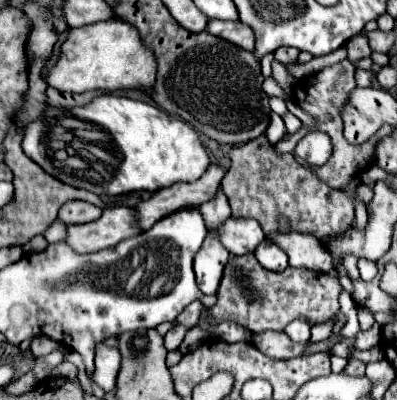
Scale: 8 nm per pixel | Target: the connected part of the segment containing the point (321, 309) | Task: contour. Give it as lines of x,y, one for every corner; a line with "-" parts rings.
244,254
244,256
232,256
224,268
224,278
220,282
220,288
216,292
218,302
216,306
211,308
208,316
212,319
211,325
205,324
205,331
213,330
215,323
220,323
222,320
234,320
238,324
242,324
244,328
248,328
250,332
258,334
258,332
266,332
266,330
284,330
286,324
290,324
296,316
306,316
312,324
318,322
326,322
330,320
336,312
338,312
338,294
340,294
340,284
338,280
332,280
326,274
318,274
314,270
306,270
306,268
292,268
288,266
284,272
270,272
264,270
254,254

